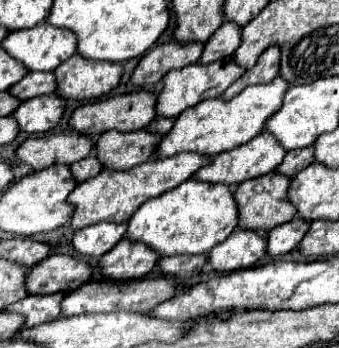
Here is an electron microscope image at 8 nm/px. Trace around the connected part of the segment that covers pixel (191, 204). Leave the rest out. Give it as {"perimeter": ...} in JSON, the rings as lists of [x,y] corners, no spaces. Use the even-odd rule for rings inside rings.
{"perimeter":[[[185,180],[169,194],[151,198],[131,216],[127,238],[151,246],[161,256],[173,254],[203,254],[229,238],[237,228],[235,190],[229,184],[211,184],[199,180]]]}

